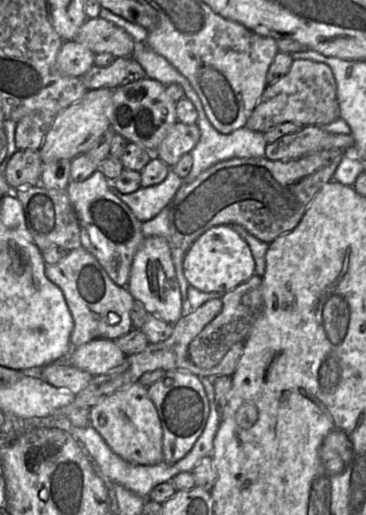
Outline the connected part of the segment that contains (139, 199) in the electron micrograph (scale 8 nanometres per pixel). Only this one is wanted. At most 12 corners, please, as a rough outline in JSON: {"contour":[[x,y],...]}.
{"contour":[[170,170],[161,183],[129,194],[108,187],[139,221],[158,215],[182,181]]}

